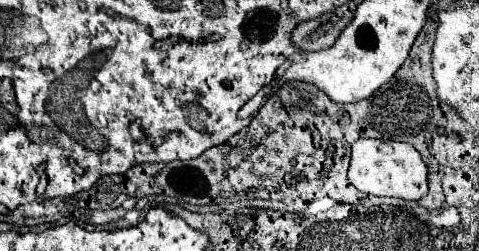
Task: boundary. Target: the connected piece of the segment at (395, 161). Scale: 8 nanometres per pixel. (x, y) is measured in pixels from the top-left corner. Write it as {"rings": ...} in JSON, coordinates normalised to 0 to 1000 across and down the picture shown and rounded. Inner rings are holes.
{"rings":[[[749,550],[733,574],[729,725],[762,773],[875,797],[891,773],[891,661],[879,637],[879,614],[858,574],[841,574],[841,566],[825,566],[825,558]],[[800,637],[808,637],[808,645],[795,653]]]}

